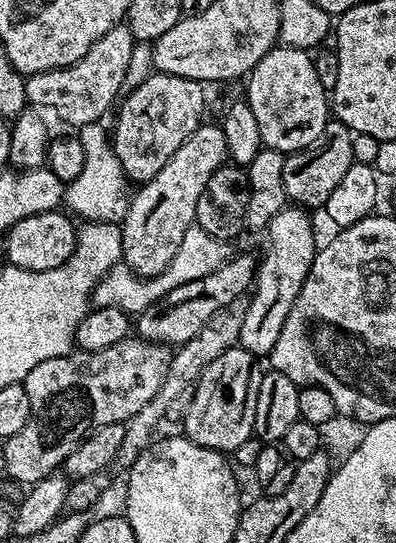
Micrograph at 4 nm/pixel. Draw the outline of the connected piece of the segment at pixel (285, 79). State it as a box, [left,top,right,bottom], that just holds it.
[245,47,329,155]

